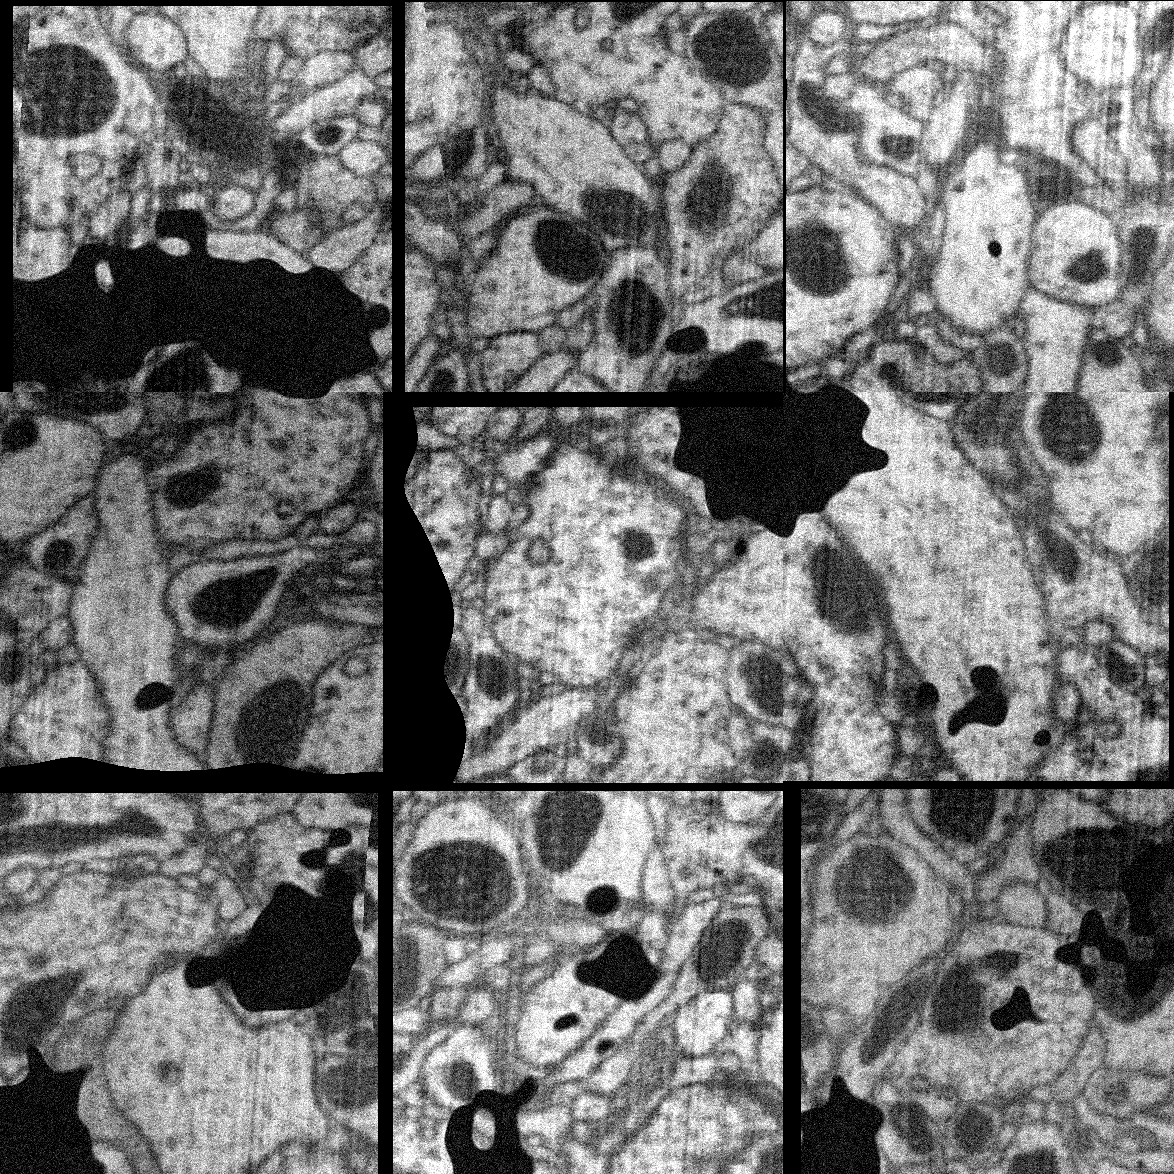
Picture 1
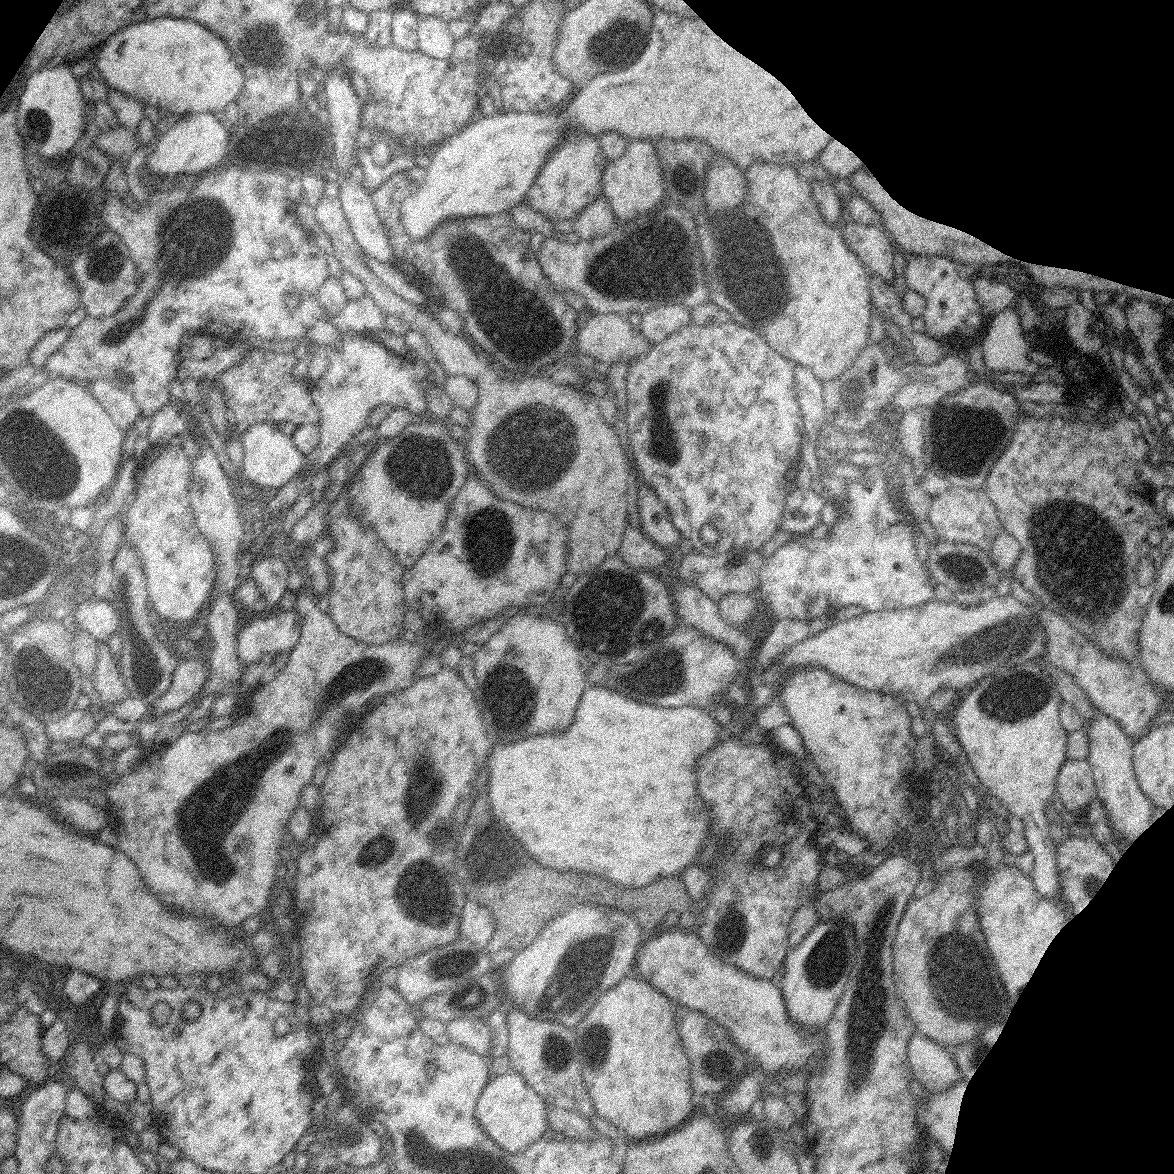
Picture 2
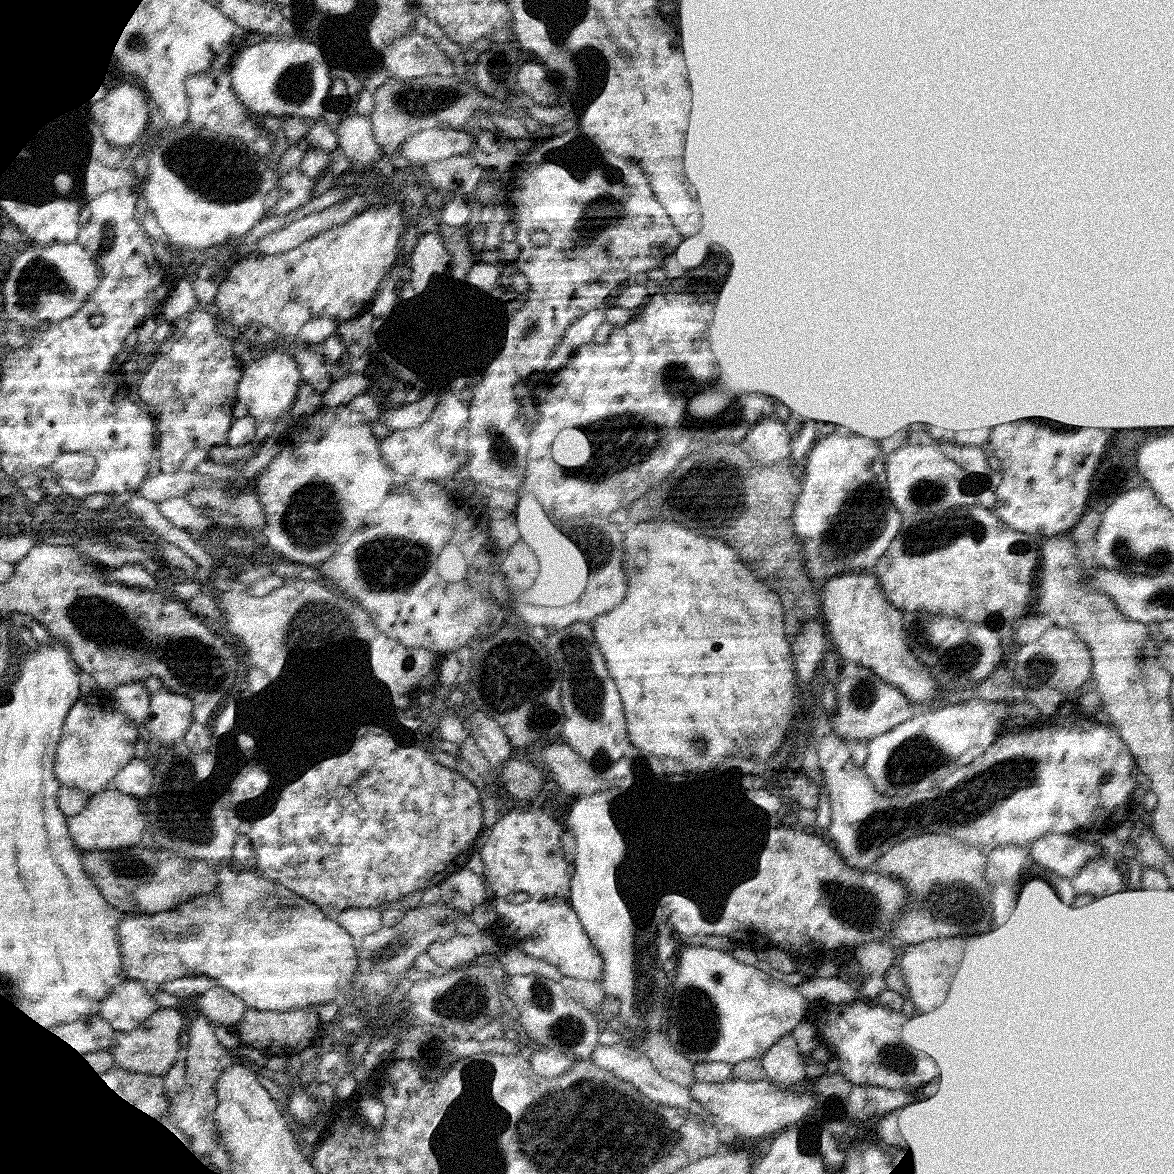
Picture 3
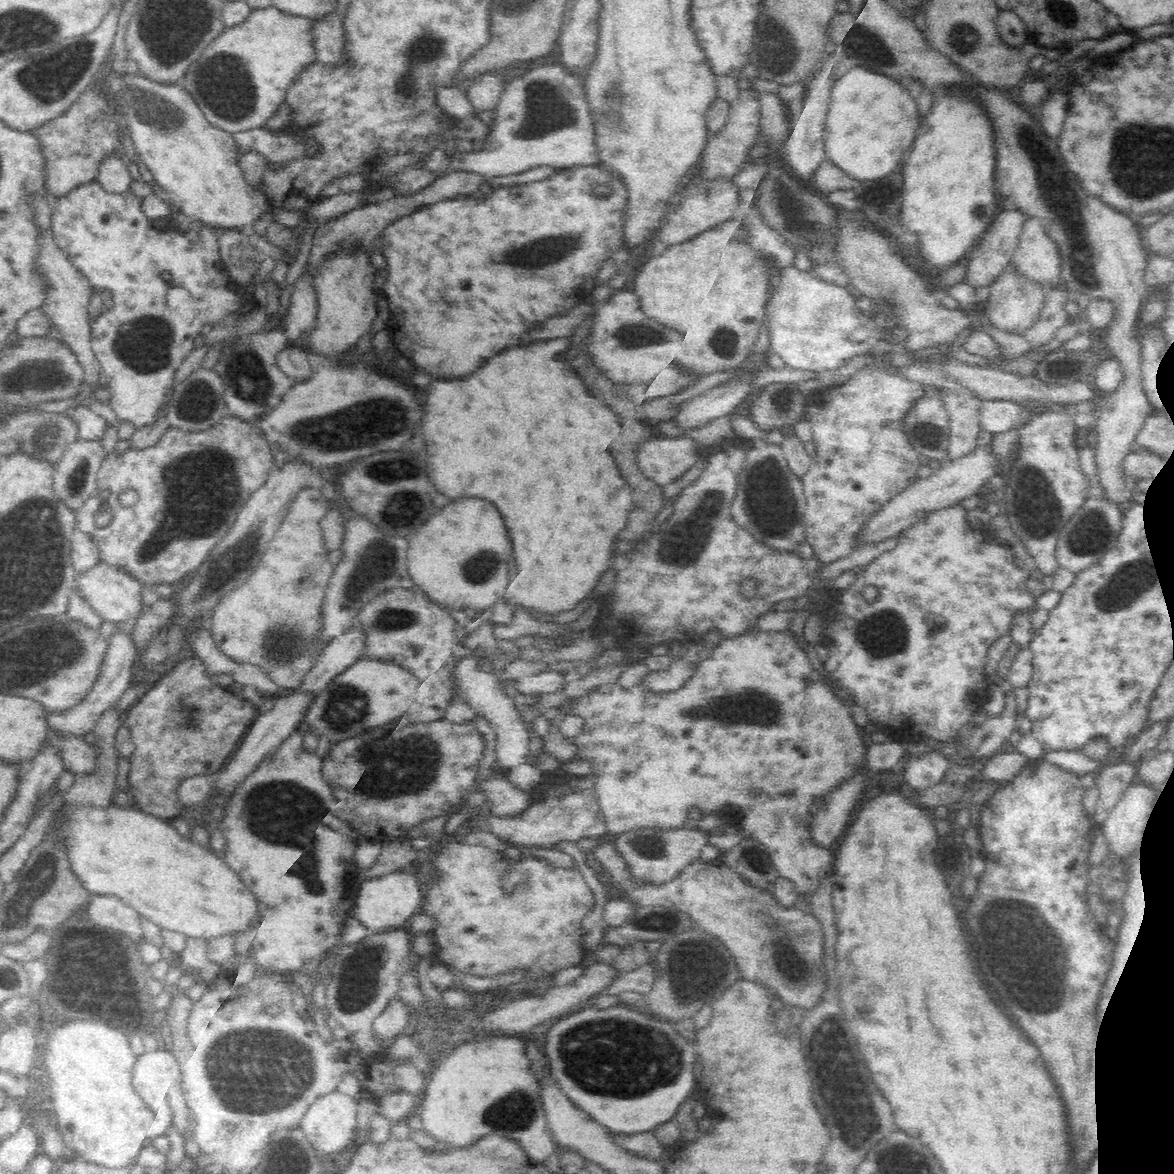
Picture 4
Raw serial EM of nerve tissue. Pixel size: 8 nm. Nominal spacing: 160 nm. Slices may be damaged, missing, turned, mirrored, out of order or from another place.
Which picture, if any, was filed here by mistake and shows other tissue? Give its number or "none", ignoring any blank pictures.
none

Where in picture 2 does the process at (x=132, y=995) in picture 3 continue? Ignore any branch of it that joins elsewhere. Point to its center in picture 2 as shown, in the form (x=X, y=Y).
(x=845, y=154)

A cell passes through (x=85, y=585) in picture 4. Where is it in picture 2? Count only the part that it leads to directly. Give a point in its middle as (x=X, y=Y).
(x=609, y=337)

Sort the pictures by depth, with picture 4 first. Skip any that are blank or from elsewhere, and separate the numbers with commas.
4, 1, 2, 3

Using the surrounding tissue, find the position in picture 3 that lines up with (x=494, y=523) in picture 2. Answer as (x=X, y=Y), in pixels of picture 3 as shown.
(x=382, y=583)

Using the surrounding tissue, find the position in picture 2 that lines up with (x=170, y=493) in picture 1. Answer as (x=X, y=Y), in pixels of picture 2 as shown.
(x=721, y=929)

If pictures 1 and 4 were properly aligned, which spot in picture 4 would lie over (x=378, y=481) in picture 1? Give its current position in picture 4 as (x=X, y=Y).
(x=391, y=227)

